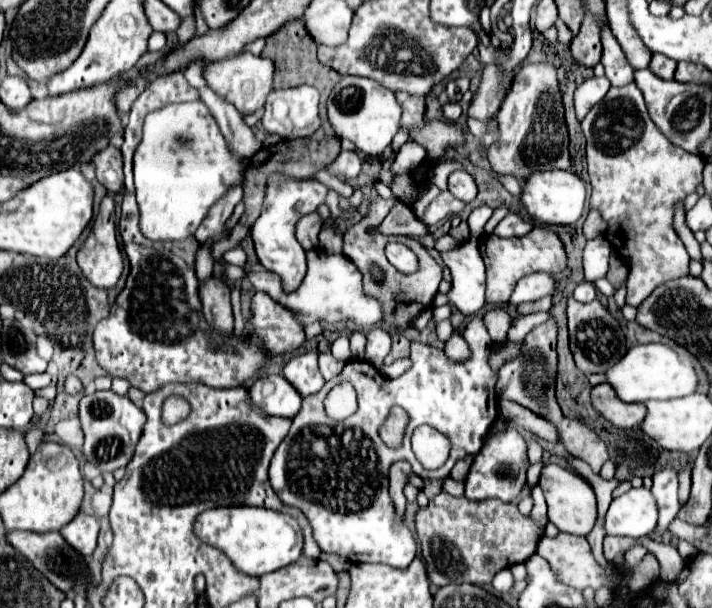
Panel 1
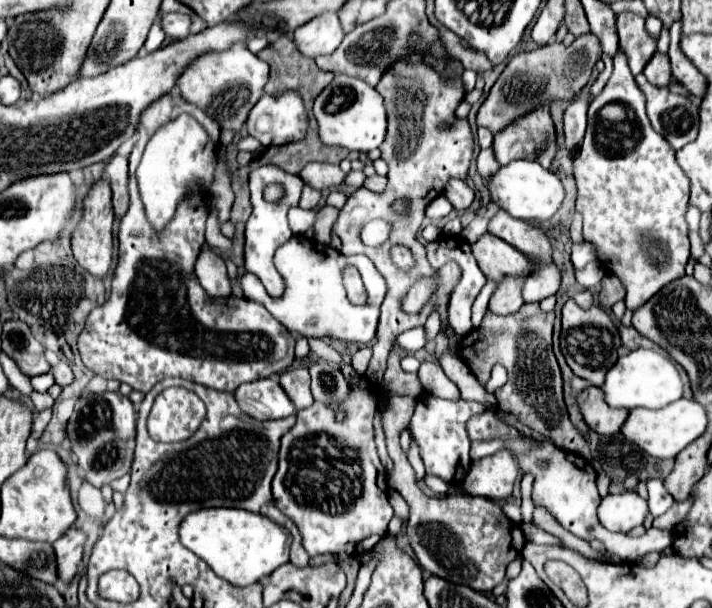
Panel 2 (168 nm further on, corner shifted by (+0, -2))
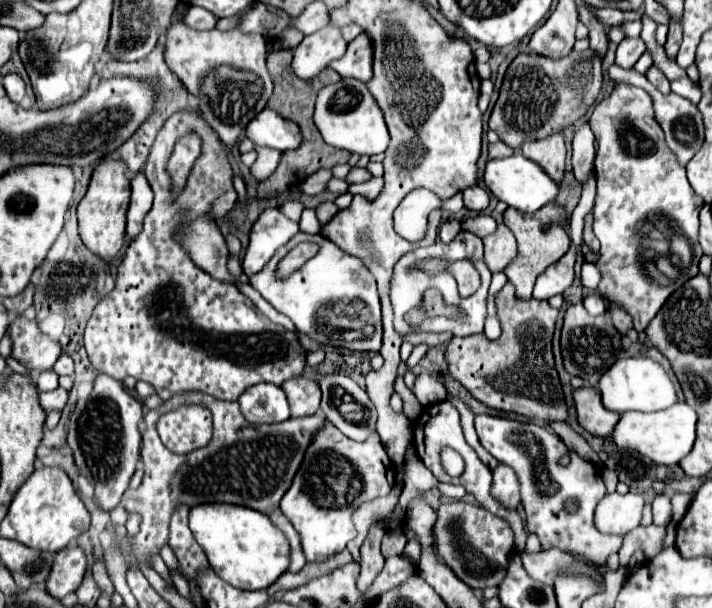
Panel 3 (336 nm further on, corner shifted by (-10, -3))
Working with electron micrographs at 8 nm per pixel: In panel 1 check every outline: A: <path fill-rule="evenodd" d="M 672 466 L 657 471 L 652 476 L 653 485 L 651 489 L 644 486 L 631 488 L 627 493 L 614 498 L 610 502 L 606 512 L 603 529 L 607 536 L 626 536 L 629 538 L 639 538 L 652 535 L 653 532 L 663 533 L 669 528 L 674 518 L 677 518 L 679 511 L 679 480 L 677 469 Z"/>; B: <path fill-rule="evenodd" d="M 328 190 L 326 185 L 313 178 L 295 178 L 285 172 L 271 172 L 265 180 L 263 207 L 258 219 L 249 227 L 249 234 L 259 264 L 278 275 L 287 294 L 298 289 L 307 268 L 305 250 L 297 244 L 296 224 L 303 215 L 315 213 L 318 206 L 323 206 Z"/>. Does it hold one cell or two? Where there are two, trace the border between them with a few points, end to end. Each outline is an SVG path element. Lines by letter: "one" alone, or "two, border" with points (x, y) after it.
A: two, border (651, 489), (651, 495), (658, 511), (654, 527), (656, 530)
B: one

